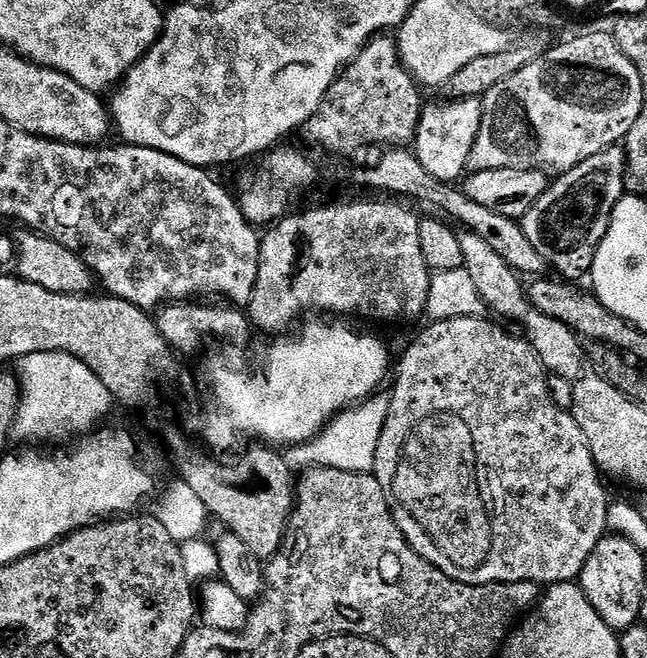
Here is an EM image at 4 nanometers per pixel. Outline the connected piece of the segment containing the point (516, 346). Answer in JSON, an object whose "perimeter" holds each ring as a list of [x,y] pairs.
{"perimeter":[[[460,317],[449,321],[429,323],[416,336],[416,341],[398,360],[400,377],[390,391],[388,417],[382,430],[382,438],[378,438],[378,454],[374,475],[382,490],[388,493],[388,503],[392,505],[392,517],[398,522],[398,530],[410,546],[422,558],[426,558],[442,574],[451,580],[463,584],[513,584],[514,582],[534,582],[541,586],[567,584],[575,581],[580,575],[582,566],[586,566],[586,558],[594,554],[594,546],[609,531],[608,506],[610,495],[604,489],[605,481],[596,467],[594,454],[590,454],[590,442],[586,442],[586,434],[582,434],[582,426],[572,417],[567,407],[559,408],[552,397],[552,388],[548,385],[549,373],[536,351],[528,345],[527,339],[519,335],[511,336],[499,323],[491,324],[488,318]]]}

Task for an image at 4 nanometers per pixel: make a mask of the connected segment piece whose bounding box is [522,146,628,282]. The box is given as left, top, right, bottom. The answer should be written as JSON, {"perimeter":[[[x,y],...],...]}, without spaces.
{"perimeter":[[[613,146],[594,154],[590,158],[573,163],[565,176],[549,183],[548,188],[530,206],[523,216],[524,233],[530,243],[545,260],[549,269],[557,268],[561,277],[569,281],[579,281],[579,276],[587,277],[592,270],[594,254],[606,238],[614,206],[626,194],[628,156],[623,147]]]}

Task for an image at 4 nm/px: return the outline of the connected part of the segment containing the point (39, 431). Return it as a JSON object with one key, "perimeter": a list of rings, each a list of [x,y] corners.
{"perimeter":[[[65,352],[24,356],[14,371],[20,377],[20,409],[12,435],[17,441],[25,440],[28,443],[25,445],[60,446],[75,441],[91,433],[99,425],[96,423],[106,419],[108,411],[114,408],[110,390],[102,386],[102,378],[98,378],[86,362]]]}

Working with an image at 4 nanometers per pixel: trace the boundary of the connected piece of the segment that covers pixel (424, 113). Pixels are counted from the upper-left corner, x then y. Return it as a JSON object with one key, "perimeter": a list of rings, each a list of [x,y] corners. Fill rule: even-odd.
{"perimeter":[[[467,96],[464,100],[448,100],[444,104],[425,103],[420,112],[420,121],[414,141],[418,162],[429,174],[434,174],[444,184],[459,181],[469,171],[470,150],[478,138],[482,126],[483,99]]]}

